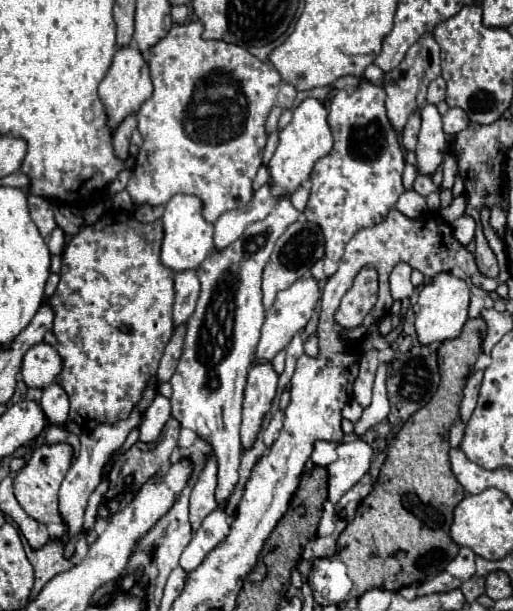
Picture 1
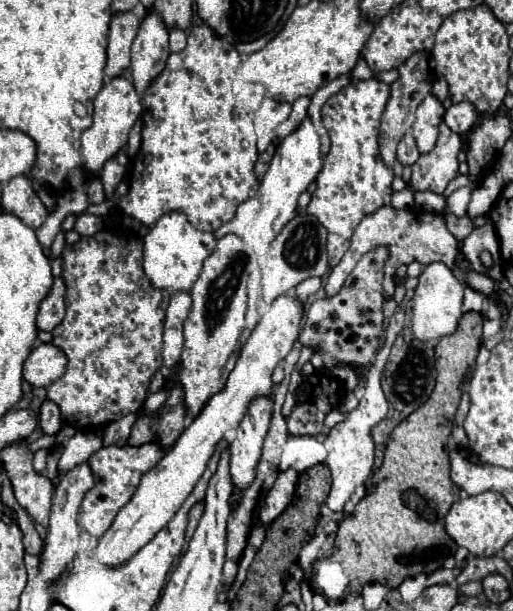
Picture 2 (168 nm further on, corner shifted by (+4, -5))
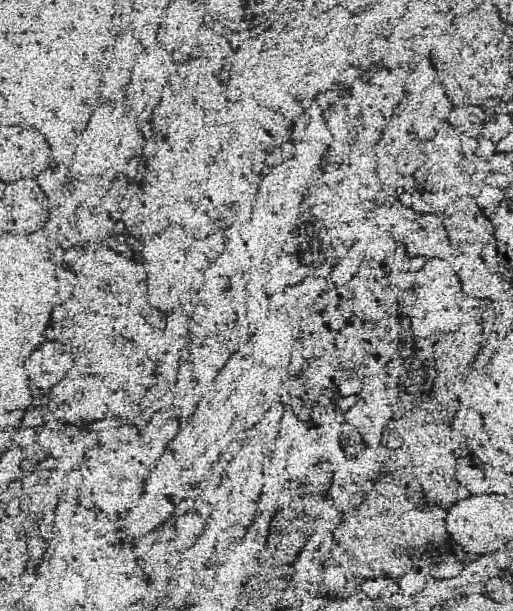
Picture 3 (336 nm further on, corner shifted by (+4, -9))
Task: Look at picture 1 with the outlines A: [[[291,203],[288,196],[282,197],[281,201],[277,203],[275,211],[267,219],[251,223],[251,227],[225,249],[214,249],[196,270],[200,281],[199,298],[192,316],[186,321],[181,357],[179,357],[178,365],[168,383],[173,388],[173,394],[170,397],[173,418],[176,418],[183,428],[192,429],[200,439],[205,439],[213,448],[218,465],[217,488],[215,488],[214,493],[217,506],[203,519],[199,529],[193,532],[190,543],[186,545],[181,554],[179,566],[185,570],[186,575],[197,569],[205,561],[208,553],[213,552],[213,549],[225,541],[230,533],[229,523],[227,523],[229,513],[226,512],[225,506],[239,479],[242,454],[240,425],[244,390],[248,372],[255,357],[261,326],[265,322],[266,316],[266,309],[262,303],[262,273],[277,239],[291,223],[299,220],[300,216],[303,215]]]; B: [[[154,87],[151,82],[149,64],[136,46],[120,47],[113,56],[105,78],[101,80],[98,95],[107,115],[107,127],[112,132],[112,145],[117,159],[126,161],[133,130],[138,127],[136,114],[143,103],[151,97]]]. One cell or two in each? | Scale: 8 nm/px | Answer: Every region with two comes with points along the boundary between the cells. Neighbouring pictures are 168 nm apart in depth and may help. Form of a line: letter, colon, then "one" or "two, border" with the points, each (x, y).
A: one
B: two, border (135, 115), (127, 116), (114, 132)

